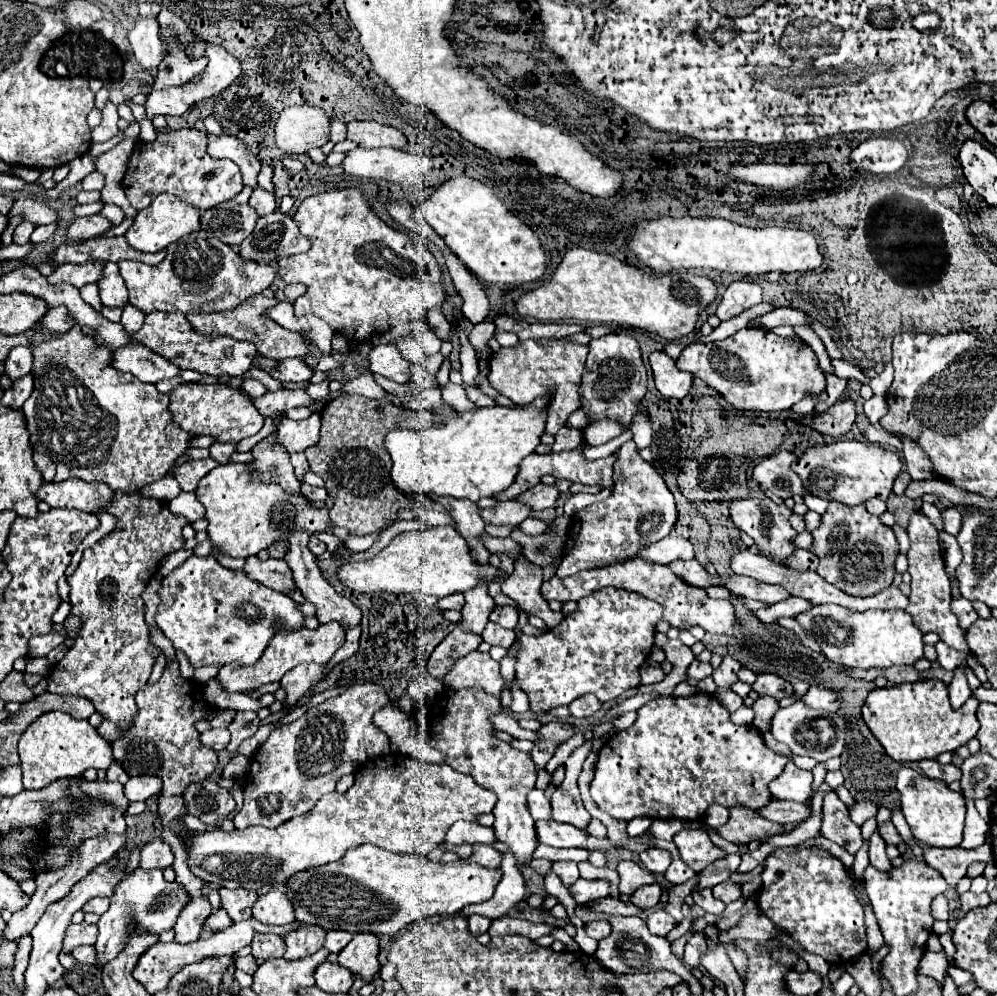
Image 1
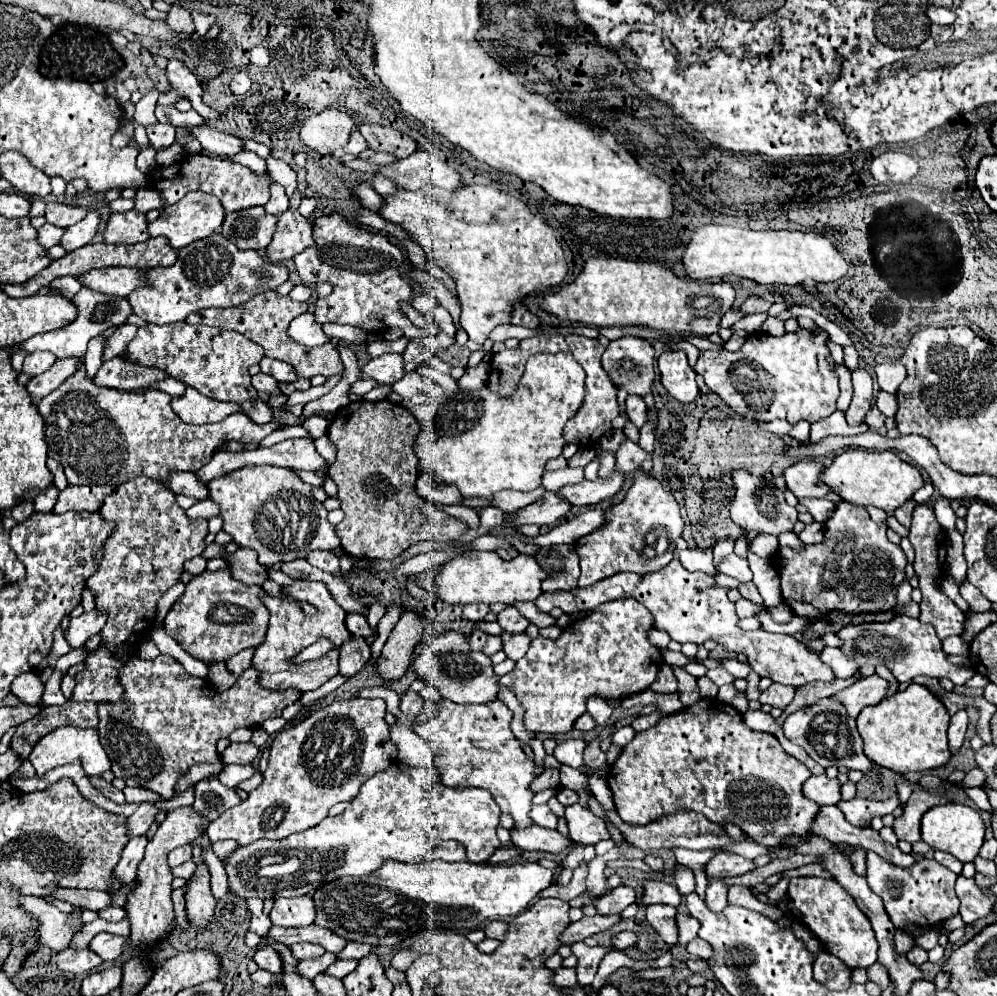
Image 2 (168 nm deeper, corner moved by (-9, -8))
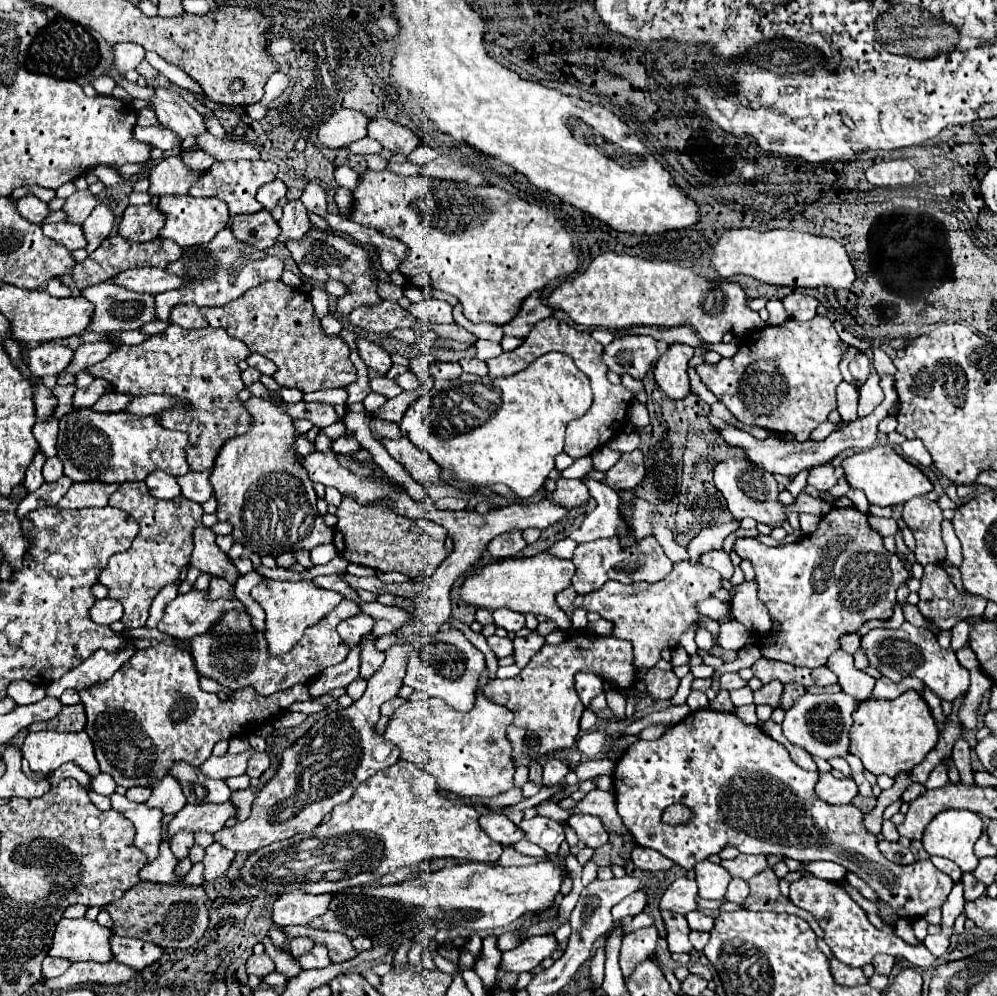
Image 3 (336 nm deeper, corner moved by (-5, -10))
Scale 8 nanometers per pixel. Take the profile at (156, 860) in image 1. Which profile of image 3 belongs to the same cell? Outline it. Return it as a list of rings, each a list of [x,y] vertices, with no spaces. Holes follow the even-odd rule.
[[[181,830],[179,834],[175,834],[171,838],[171,850],[179,860],[189,856],[191,846],[193,846],[193,832],[189,832],[189,830]]]

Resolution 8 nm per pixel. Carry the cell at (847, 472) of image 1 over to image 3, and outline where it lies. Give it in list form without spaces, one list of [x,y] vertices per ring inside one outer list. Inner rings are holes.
[[[875,446],[865,452],[857,452],[843,460],[843,470],[851,488],[859,488],[867,494],[867,500],[877,506],[905,504],[913,496],[921,496],[933,490],[931,480],[911,462],[901,458],[891,446]]]

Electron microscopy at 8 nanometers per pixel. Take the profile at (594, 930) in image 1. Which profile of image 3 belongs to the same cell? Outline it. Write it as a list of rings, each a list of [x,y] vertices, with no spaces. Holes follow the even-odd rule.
[[[647,926],[647,928],[639,928],[633,930],[629,934],[623,936],[623,946],[621,946],[621,970],[623,976],[627,978],[631,974],[631,970],[649,958],[651,952],[655,952],[655,944],[657,944],[659,932],[655,926]]]

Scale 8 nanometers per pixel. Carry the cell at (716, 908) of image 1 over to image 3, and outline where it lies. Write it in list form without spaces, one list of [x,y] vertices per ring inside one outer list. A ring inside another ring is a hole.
[[[703,860],[695,864],[695,882],[699,886],[699,896],[701,898],[723,898],[725,890],[731,882],[731,876],[721,864],[713,864],[709,860]]]

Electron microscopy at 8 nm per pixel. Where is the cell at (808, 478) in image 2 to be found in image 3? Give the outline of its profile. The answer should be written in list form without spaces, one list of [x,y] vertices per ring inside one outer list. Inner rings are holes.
[[[823,464],[823,466],[815,466],[815,468],[811,468],[811,474],[809,474],[807,484],[815,486],[815,488],[821,490],[821,492],[833,488],[833,486],[837,484],[835,468],[833,468],[831,464]]]

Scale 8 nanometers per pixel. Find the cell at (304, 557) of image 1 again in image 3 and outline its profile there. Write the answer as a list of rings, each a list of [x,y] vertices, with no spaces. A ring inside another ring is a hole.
[[[365,636],[361,640],[363,646],[361,646],[361,670],[359,670],[359,678],[365,678],[365,680],[369,680],[375,674],[375,670],[381,668],[383,660],[385,660],[385,654],[377,652],[373,642],[375,642],[373,636]]]

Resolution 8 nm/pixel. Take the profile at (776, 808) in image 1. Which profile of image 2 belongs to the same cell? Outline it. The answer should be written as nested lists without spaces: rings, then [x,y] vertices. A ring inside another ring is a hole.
[[[821,806],[819,814],[811,822],[811,832],[831,840],[833,844],[863,846],[865,850],[873,850],[883,860],[887,860],[895,866],[901,866],[901,868],[909,868],[915,862],[915,858],[911,854],[903,854],[897,846],[883,842],[881,836],[877,832],[873,832],[871,828],[851,826],[837,806]]]

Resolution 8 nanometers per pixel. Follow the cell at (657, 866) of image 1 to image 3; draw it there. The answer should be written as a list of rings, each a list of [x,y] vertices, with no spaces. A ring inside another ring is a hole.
[[[635,846],[631,860],[637,868],[641,868],[645,872],[661,872],[661,870],[669,870],[675,866],[669,858],[663,858],[663,854],[659,854],[657,850],[643,848],[643,846]]]

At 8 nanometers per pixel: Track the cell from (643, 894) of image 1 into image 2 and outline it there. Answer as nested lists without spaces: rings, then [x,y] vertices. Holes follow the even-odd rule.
[[[653,904],[653,906],[645,906],[645,914],[647,914],[649,924],[661,934],[661,938],[669,946],[675,946],[675,942],[677,942],[677,926],[675,926],[677,908],[667,906],[667,904]]]

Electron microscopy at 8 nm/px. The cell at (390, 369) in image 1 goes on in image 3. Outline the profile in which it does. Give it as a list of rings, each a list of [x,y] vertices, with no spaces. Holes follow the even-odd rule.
[[[357,338],[355,344],[357,344],[357,352],[359,352],[359,356],[363,358],[363,362],[365,362],[369,368],[377,370],[381,376],[385,376],[387,370],[391,368],[389,352],[383,350],[379,344],[369,342],[367,338]]]

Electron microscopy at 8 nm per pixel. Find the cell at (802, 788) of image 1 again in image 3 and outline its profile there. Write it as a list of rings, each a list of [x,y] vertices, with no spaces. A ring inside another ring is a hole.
[[[821,774],[815,792],[819,794],[821,800],[825,800],[829,804],[849,804],[859,794],[853,778],[837,780],[831,774]]]

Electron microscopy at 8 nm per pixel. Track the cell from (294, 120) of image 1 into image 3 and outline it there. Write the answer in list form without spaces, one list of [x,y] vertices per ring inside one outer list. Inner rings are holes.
[[[339,110],[321,128],[319,142],[327,148],[343,148],[367,136],[369,118],[359,110]]]

